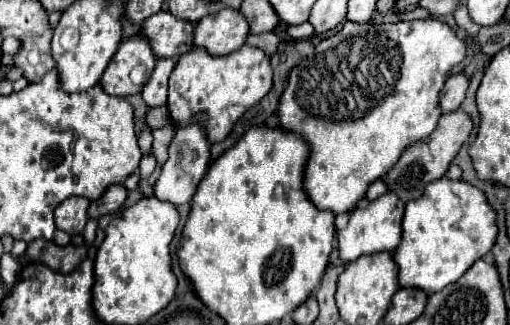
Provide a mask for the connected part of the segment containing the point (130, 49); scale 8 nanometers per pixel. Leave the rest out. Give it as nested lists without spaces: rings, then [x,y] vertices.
[[[135,33],[129,39],[121,41],[115,57],[111,59],[109,67],[105,69],[101,77],[101,87],[109,95],[119,95],[119,97],[129,97],[135,95],[143,89],[143,85],[133,85],[129,79],[129,73],[135,65],[143,63],[147,65],[147,71],[153,71],[155,67],[155,53],[151,49],[149,39],[143,33]]]

